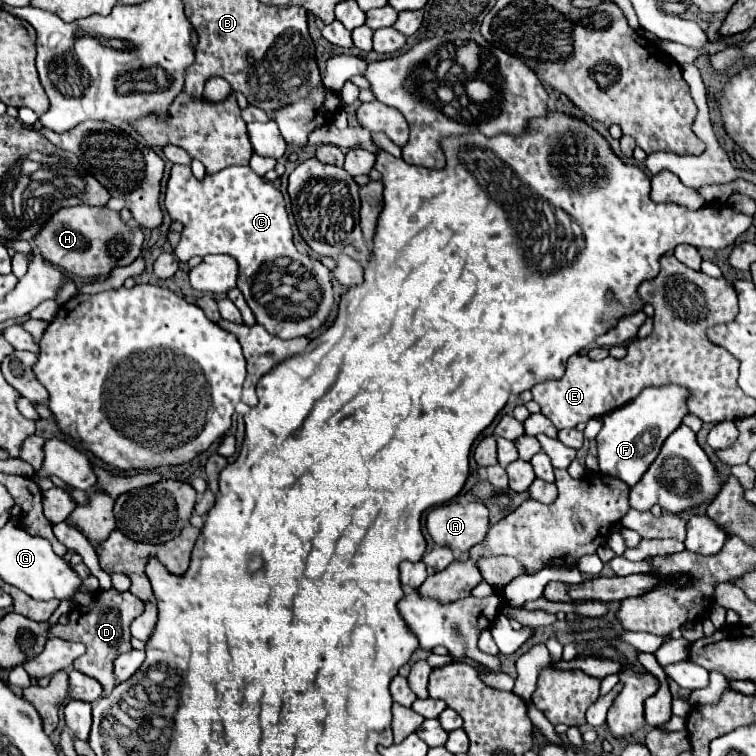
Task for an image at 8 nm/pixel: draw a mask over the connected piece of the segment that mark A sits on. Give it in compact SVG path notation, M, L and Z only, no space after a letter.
M447 503L427 513L427 531L431 539L449 547L457 555L467 553L473 545L479 545L489 529L489 511L483 503Z

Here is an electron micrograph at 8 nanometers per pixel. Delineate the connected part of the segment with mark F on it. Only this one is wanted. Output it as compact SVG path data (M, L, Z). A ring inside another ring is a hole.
M665 385L657 389L653 387L645 389L645 393L635 397L629 405L607 413L603 417L603 429L597 435L599 471L633 487L657 457L663 441L681 425L681 419L689 413L685 399L687 393L679 385Z

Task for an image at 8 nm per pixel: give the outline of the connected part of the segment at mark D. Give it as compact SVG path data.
M115 589L99 591L93 605L89 605L89 607L75 605L75 609L69 611L69 617L71 617L69 625L63 627L57 623L51 627L51 633L61 639L73 639L73 641L87 645L87 653L83 657L79 657L77 661L73 661L73 669L97 679L103 687L103 693L111 693L117 685L117 679L113 673L113 661L121 653L127 653L133 649L131 641L129 641L131 639L129 625L133 623L133 619L137 619L143 613L143 609L145 609L143 601L129 591L125 591L125 593L115 591Z

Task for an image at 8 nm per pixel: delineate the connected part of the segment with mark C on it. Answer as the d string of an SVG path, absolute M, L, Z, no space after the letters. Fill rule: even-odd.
M173 165L165 191L165 209L173 217L173 221L179 221L183 225L181 241L175 247L175 255L183 263L187 263L195 255L199 257L205 257L209 253L231 255L239 263L237 287L241 289L257 323L281 339L311 335L313 331L325 325L335 303L331 287L331 271L319 259L301 255L295 249L293 231L281 191L275 189L273 183L265 181L263 177L259 179L255 177L259 175L253 173L249 166L232 166L219 173L205 175L203 181L197 181L189 165Z

